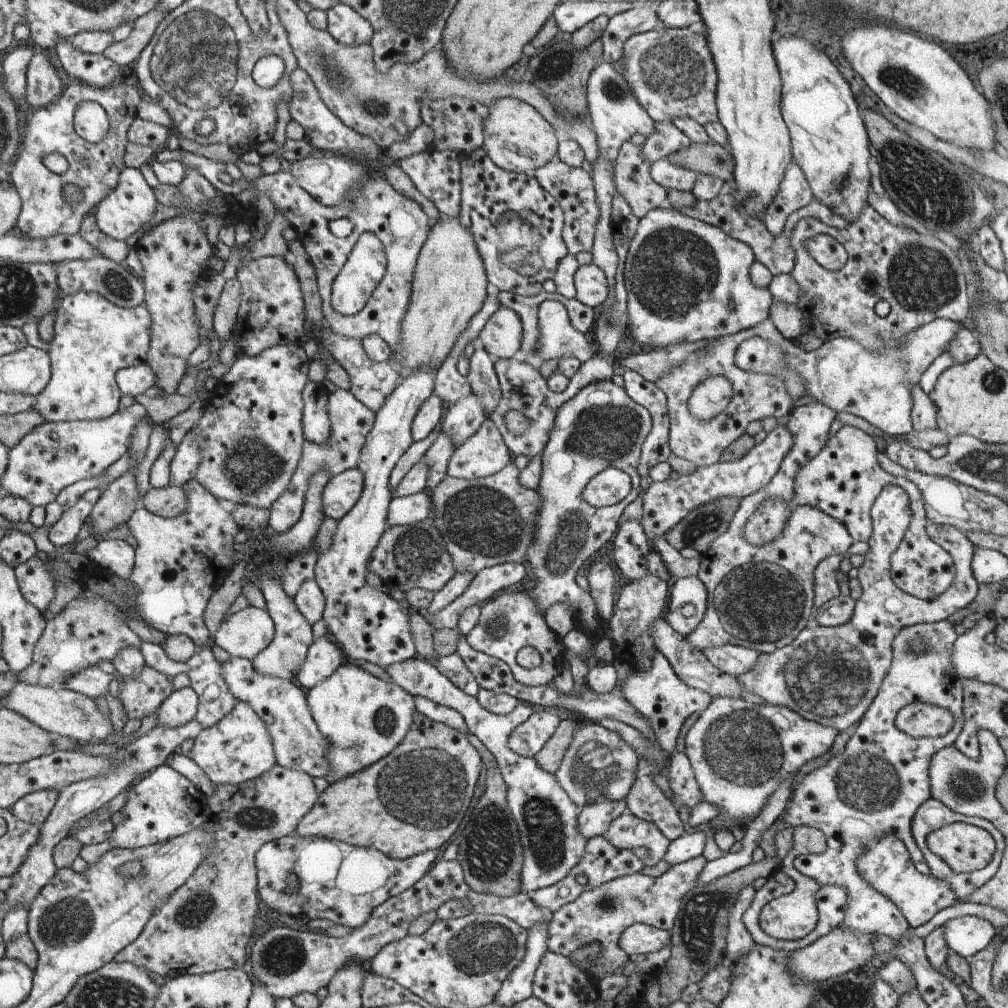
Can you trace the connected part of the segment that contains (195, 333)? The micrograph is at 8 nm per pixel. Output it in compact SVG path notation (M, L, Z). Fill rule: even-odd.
M174 217L173 220L162 222L150 230L148 234L141 234L135 250L139 254L140 262L144 270L145 300L150 312L153 324L151 325L151 342L146 364L155 374L156 385L163 391L162 397L176 393L177 386L187 372L188 356L201 343L199 338L198 323L196 322L195 306L192 302L190 286L200 280L206 261L212 254L212 246L208 244L208 238L196 222L186 217Z

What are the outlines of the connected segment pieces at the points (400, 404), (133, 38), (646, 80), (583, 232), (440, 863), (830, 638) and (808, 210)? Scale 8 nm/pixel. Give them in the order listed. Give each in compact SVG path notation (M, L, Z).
M427 367L411 373L404 378L399 387L393 390L392 394L385 400L385 404L381 406L381 409L375 412L375 421L366 436L357 466L365 475L363 493L357 504L353 506L353 509L339 520L332 547L317 558L314 580L325 596L326 608L322 619L327 626L327 636L332 636L336 642L341 642L345 653L351 659L372 662L372 664L378 664L381 667L389 667L394 662L410 661L410 658L416 656L407 612L404 612L404 608L396 602L396 599L392 600L390 594L378 591L368 585L365 576L368 571L368 560L372 558L373 550L377 548L382 533L388 527L388 510L392 500L389 478L392 476L393 469L396 468L397 462L405 453L405 450L413 444L413 420L421 406L433 395L434 381L435 372L430 371Z
M158 5L149 13L137 18L134 21L134 26L128 38L110 45L105 50L104 55L116 61L116 64L120 66L126 66L130 62L134 62L136 58L141 56L141 52L146 46L148 46L154 31L167 14L167 10Z
M658 24L657 28L629 38L624 46L624 60L621 62L623 77L627 80L633 95L645 107L650 118L657 123L672 123L678 117L690 117L706 126L708 123L719 122L715 92L717 89L717 72L707 38L694 33L688 27L670 29Z
M558 157L552 158L540 169L536 169L531 175L537 179L539 183L555 199L566 212L564 239L565 245L569 246L570 254L576 255L578 252L591 252L593 249L594 230L597 230L596 222L601 218L601 209L598 204L597 194L594 194L594 185L592 178L582 167L573 167L562 162Z
M438 858L433 868L414 886L410 886L404 892L390 897L377 906L362 926L355 928L343 938L299 931L277 922L267 930L267 933L258 935L250 946L247 972L251 979L261 981L276 1000L291 999L300 993L315 994L320 988L326 988L329 985L338 969L345 967L348 963L372 960L386 945L408 935L408 926L417 916L429 910L437 910L452 899L466 899L473 906L474 912L483 915L504 915L521 927L525 927L526 930L539 925L548 925L553 919L553 912L550 909L536 906L529 897L529 893L524 891L507 897L477 893L465 881L461 863L457 860L446 861Z
M896 485L885 486L876 500L870 505L873 520L873 533L867 542L868 552L865 554L862 566L859 568L858 580L861 584L861 597L855 601L852 618L837 627L820 627L809 625L802 629L798 636L785 647L777 648L773 653L759 653L756 666L746 674L736 677L748 694L760 698L770 705L784 705L795 710L800 716L817 722L822 726L831 726L839 731L850 728L859 723L869 704L877 695L879 686L886 678L893 659L893 640L904 628L918 623L937 623L946 621L948 617L966 608L975 598L979 584L974 578L971 560L974 545L959 528L952 525L939 525L929 522L927 533L933 541L938 543L950 556L955 564L955 577L950 586L934 599L919 599L900 590L891 579L891 556L898 548L907 526L911 521L909 498L905 491Z
M719 194L711 201L697 201L692 208L684 209L680 212L717 226L732 238L747 244L753 250L755 261L766 266L774 277L778 275L790 275L794 268L795 252L790 246L790 237L798 221L806 217L812 217L827 224L829 227L836 227L837 229L843 229L850 225L845 219L845 216L835 213L831 208L828 208L824 203L814 198L806 206L797 208L790 214L782 232L776 236L766 228L765 222L760 221L756 216L739 213L735 205L735 198L730 194Z

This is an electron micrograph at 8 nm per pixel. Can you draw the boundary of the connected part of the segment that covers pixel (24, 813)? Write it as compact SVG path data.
M38 791L27 794L9 809L14 818L26 824L41 825L55 807L58 791Z

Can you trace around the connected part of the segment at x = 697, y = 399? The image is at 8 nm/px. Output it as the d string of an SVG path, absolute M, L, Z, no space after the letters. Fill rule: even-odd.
M725 376L707 377L689 398L690 414L699 421L708 422L729 405L733 392L732 383Z

